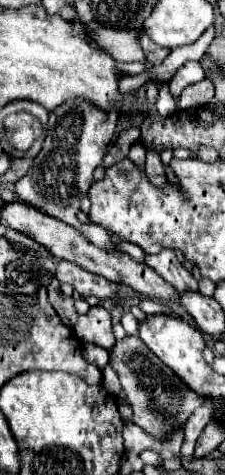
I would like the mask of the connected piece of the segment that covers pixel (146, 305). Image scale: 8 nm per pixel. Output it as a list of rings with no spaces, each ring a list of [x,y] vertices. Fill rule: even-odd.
[[[141,299],[138,307],[141,307],[141,311],[147,313],[147,315],[153,315],[153,313],[171,313],[171,309],[169,309],[167,305],[157,303],[157,301],[153,301],[153,299]]]

